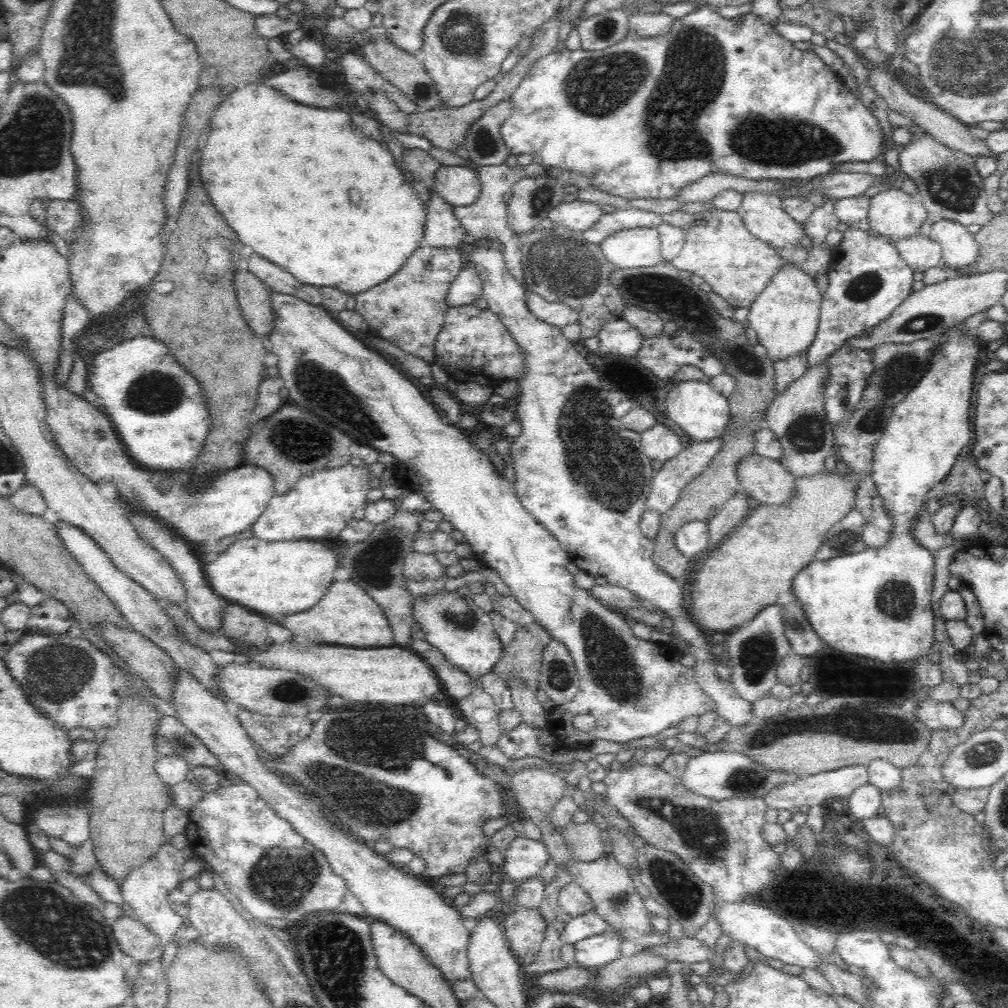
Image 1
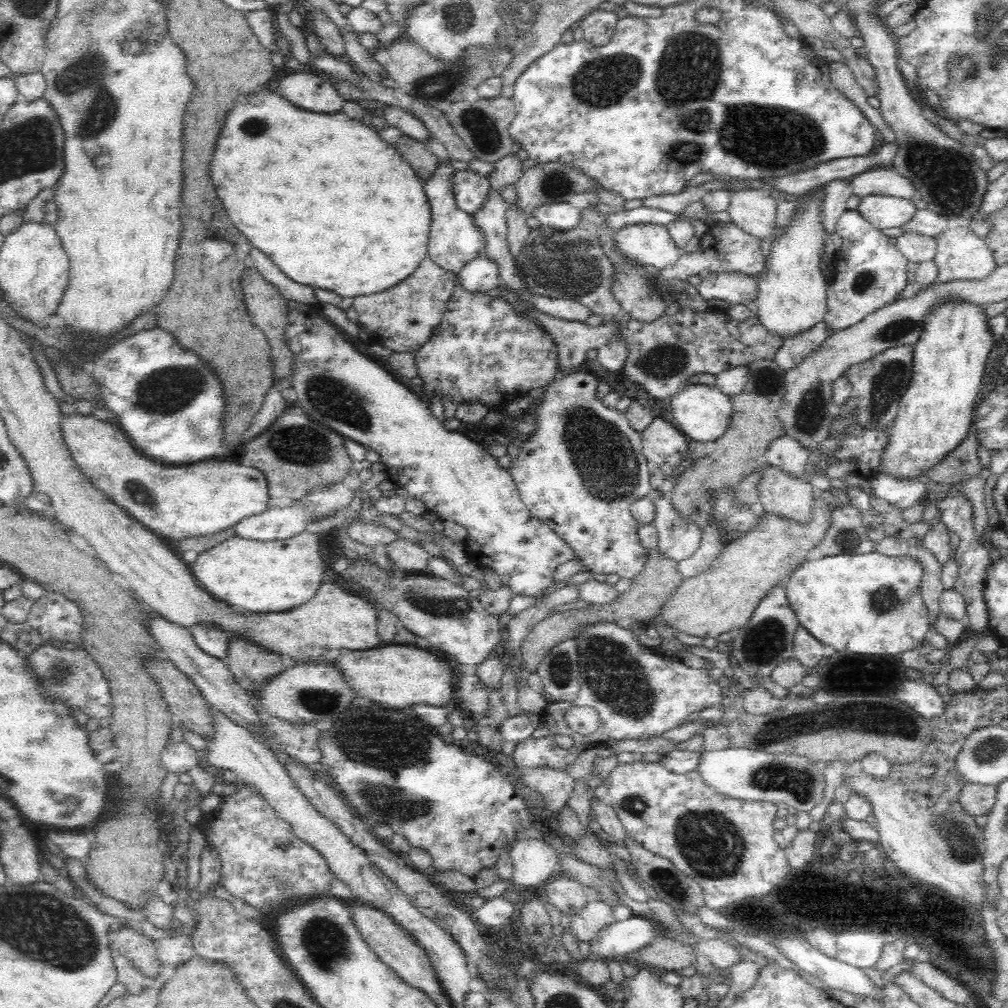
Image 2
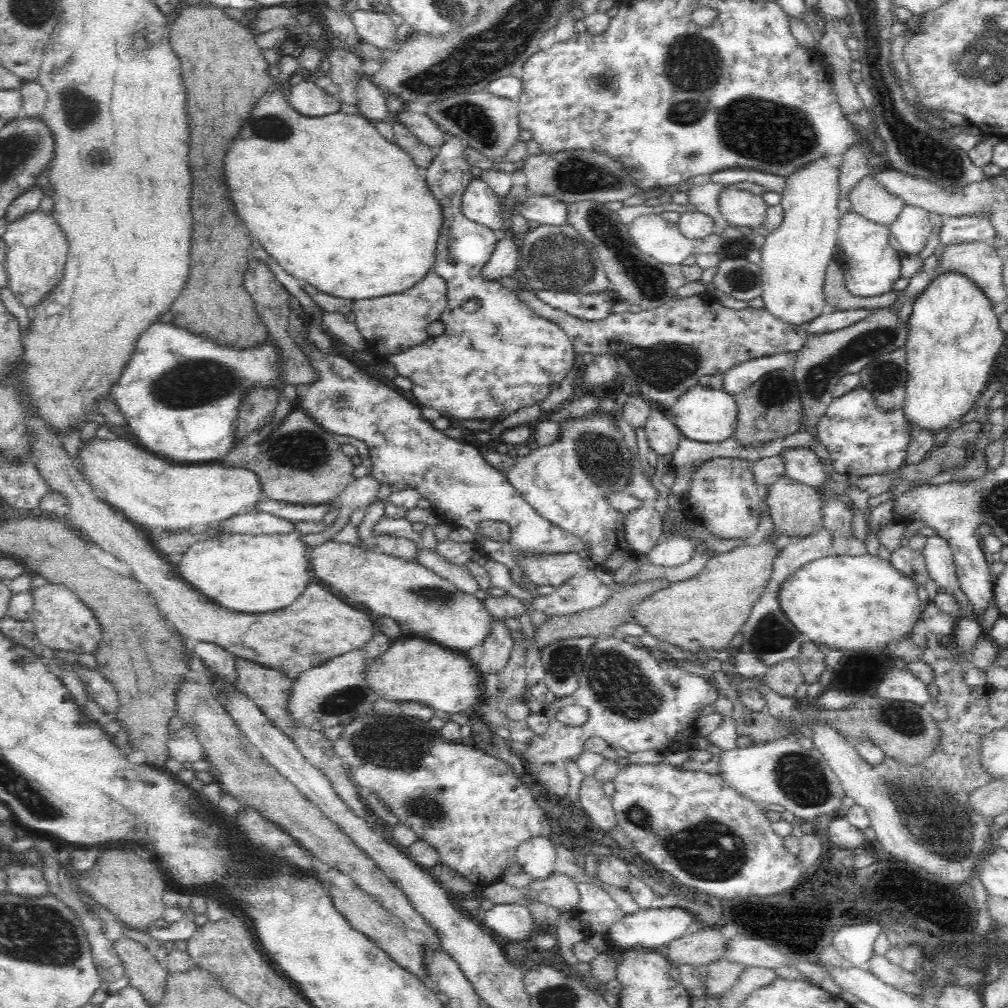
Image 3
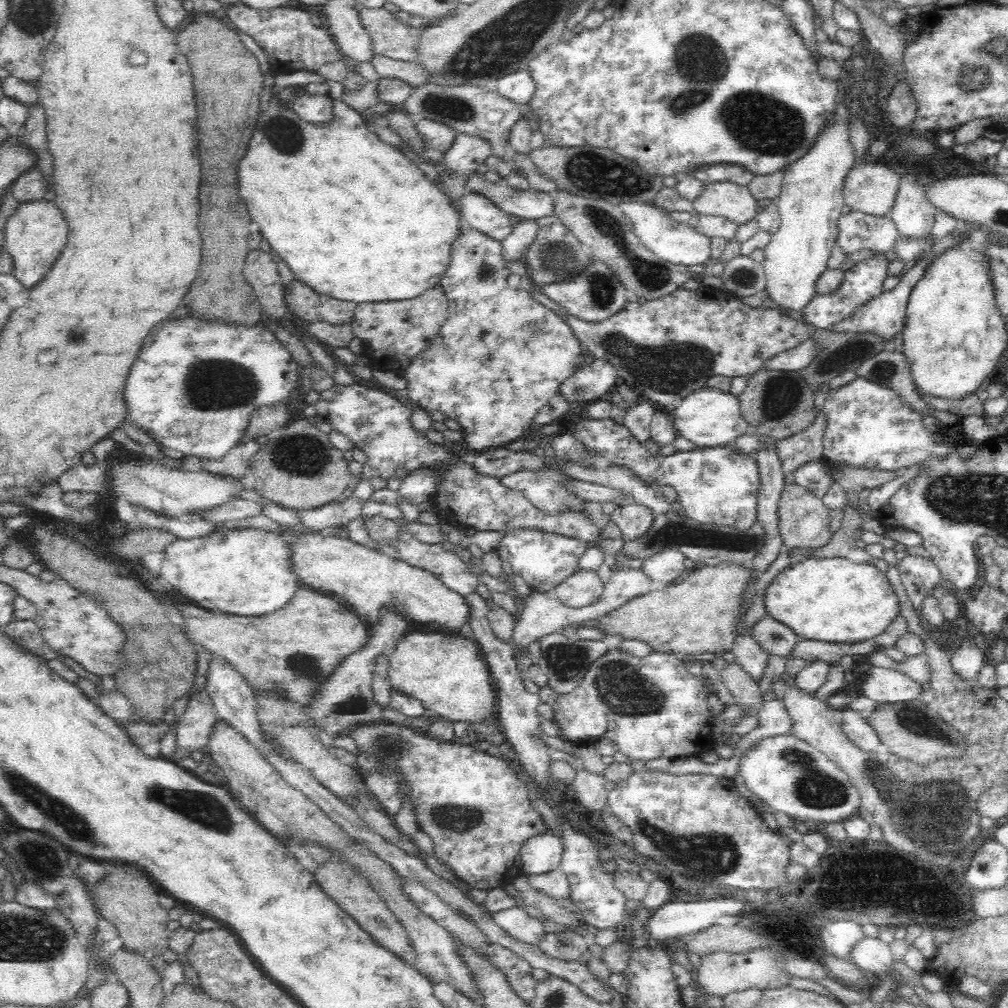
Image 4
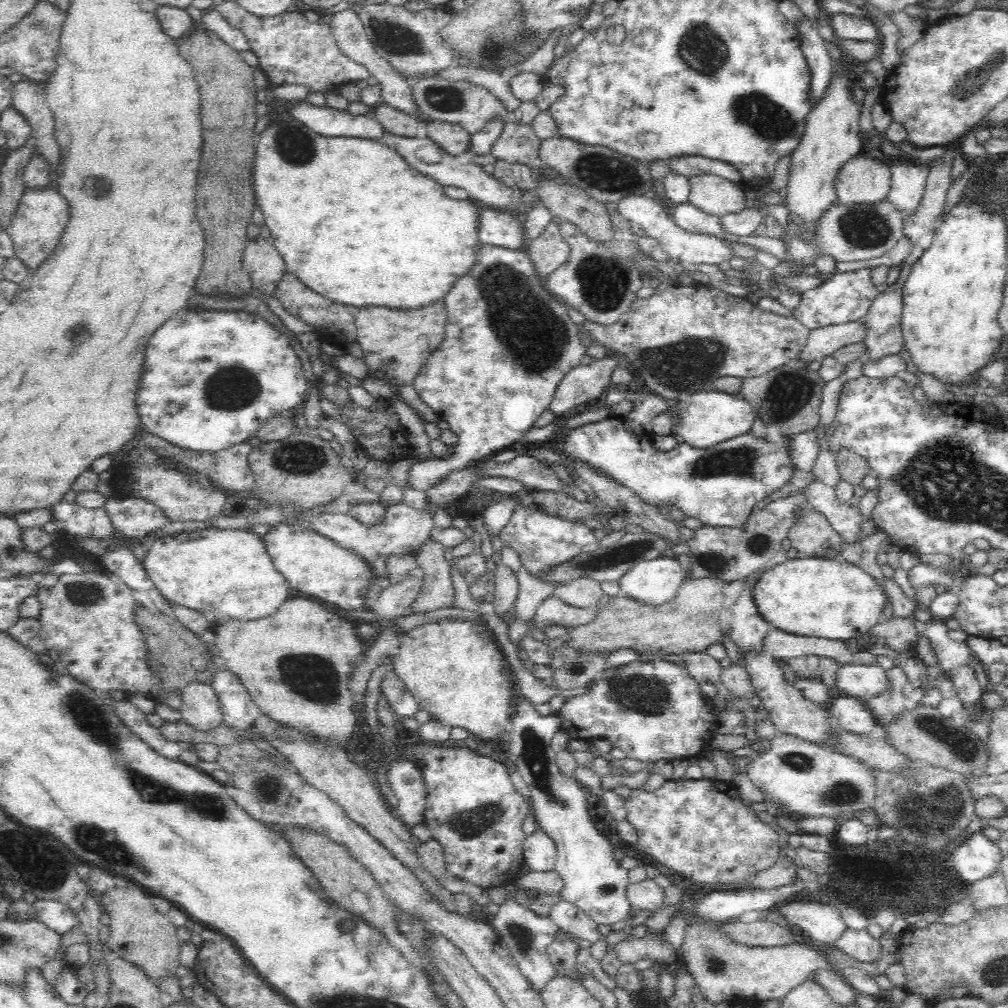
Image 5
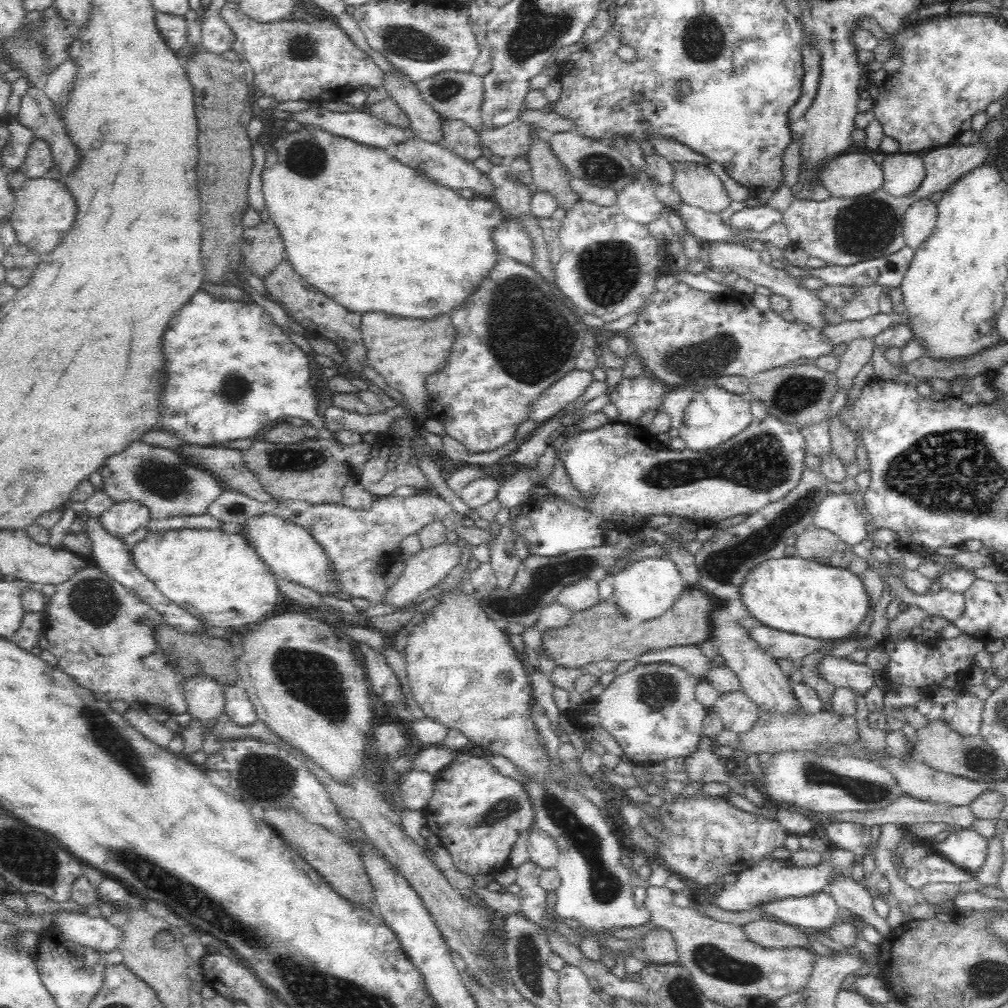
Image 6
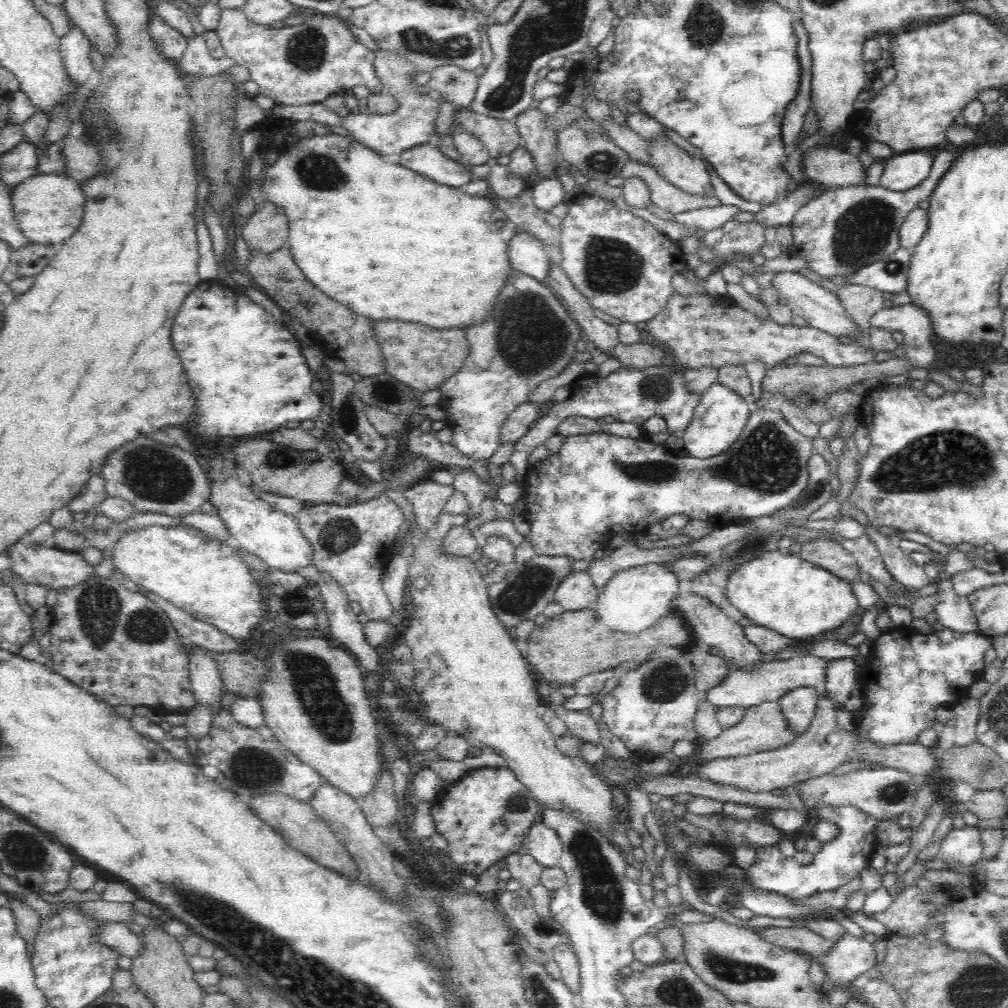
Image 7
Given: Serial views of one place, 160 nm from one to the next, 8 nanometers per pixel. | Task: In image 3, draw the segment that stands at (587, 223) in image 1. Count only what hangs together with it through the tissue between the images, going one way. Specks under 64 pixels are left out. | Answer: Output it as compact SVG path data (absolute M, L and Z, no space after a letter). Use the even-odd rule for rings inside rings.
M529 196L519 211L529 223L559 227L568 222L568 207L568 203L551 196Z

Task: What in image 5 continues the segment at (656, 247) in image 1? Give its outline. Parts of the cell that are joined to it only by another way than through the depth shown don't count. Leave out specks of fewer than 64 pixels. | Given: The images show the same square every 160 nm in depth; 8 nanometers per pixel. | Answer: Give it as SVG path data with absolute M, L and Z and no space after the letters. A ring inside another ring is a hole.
M632 195L622 198L617 203L616 210L623 216L624 219L633 227L640 227L644 230L648 238L654 238L668 256L668 260L676 263L690 264L720 264L722 260L730 260L733 255L728 246L720 239L702 232L688 232L680 228L673 219L672 214L668 212L662 202L657 200L653 195Z

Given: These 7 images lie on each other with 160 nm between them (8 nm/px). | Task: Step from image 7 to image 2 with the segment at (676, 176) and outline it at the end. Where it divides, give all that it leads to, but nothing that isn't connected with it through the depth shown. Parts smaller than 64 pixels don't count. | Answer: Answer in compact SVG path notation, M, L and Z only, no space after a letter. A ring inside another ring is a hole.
M745 188L741 191L734 191L731 198L731 205L726 211L734 224L746 231L746 234L754 235L760 240L766 238L777 238L784 230L782 226L777 224L777 199L772 197L770 190Z

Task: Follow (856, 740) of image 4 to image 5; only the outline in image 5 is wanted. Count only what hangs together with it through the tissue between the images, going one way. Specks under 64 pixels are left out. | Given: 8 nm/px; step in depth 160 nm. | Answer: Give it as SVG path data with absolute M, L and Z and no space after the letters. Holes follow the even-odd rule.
M833 695L833 703L828 708L839 730L856 736L870 735L877 722L865 707L865 702L854 697Z

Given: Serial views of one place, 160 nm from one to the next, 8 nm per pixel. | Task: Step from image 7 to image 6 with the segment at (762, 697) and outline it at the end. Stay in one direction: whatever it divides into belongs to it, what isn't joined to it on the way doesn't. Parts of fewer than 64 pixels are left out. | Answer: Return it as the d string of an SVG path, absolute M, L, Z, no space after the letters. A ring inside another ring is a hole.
M826 655L817 668L819 673L835 688L850 689L855 695L863 696L874 688L874 669L866 663L856 663Z

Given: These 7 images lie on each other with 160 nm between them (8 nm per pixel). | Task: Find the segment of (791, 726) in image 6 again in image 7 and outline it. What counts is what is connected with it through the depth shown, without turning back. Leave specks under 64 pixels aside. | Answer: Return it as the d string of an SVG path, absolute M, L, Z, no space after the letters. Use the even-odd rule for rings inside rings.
M779 700L760 702L760 704L749 706L744 718L736 726L723 730L717 739L701 742L694 755L688 759L707 762L717 758L737 757L776 750L794 742L805 732L806 730L796 732L790 728L789 722L782 714Z

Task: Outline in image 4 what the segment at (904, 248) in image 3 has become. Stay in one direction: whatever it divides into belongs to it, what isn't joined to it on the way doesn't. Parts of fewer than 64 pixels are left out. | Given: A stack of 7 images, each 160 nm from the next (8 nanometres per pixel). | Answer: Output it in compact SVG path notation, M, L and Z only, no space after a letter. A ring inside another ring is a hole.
M905 174L900 179L893 209L888 214L899 238L924 241L931 234L936 211L922 191L922 181L912 174Z

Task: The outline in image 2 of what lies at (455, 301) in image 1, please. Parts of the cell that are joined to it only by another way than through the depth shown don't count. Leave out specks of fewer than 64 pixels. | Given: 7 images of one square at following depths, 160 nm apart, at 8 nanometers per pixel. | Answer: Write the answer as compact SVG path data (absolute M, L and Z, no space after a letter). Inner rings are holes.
M484 256L474 257L458 270L457 282L466 293L486 293L499 284L498 265Z

